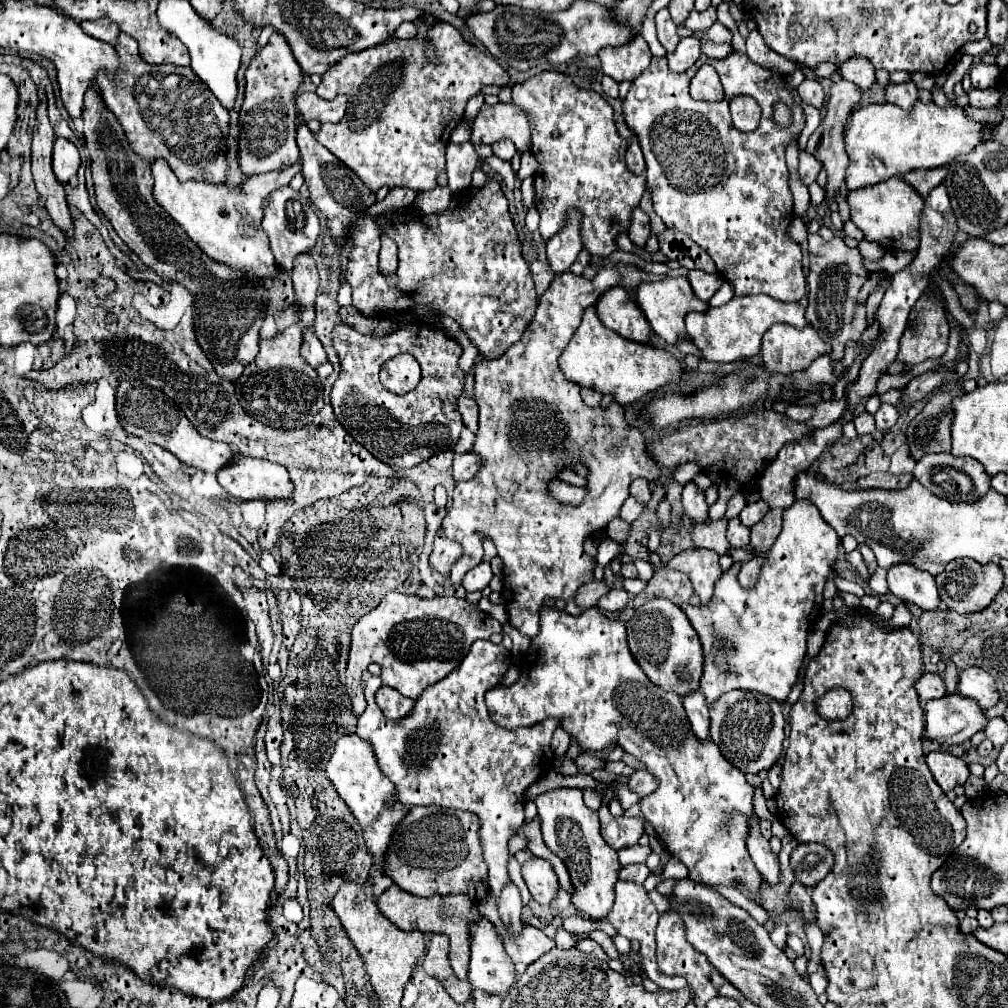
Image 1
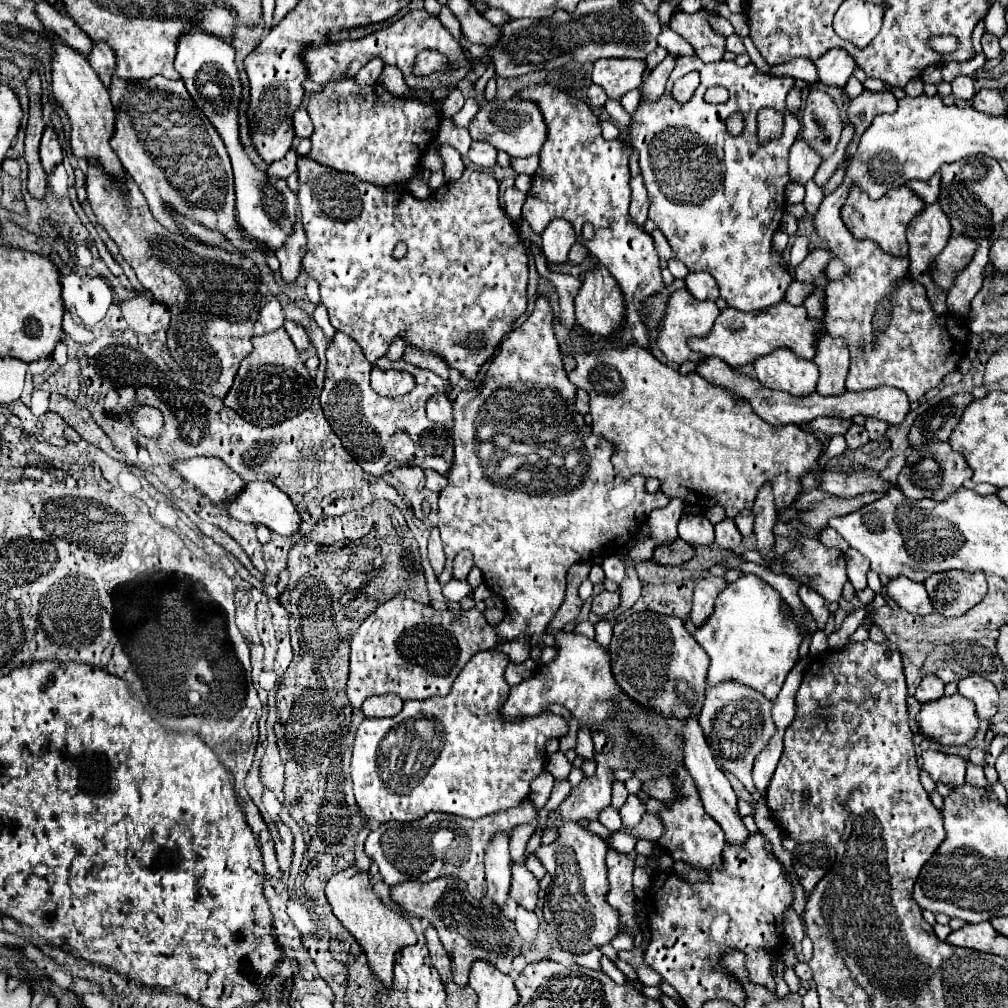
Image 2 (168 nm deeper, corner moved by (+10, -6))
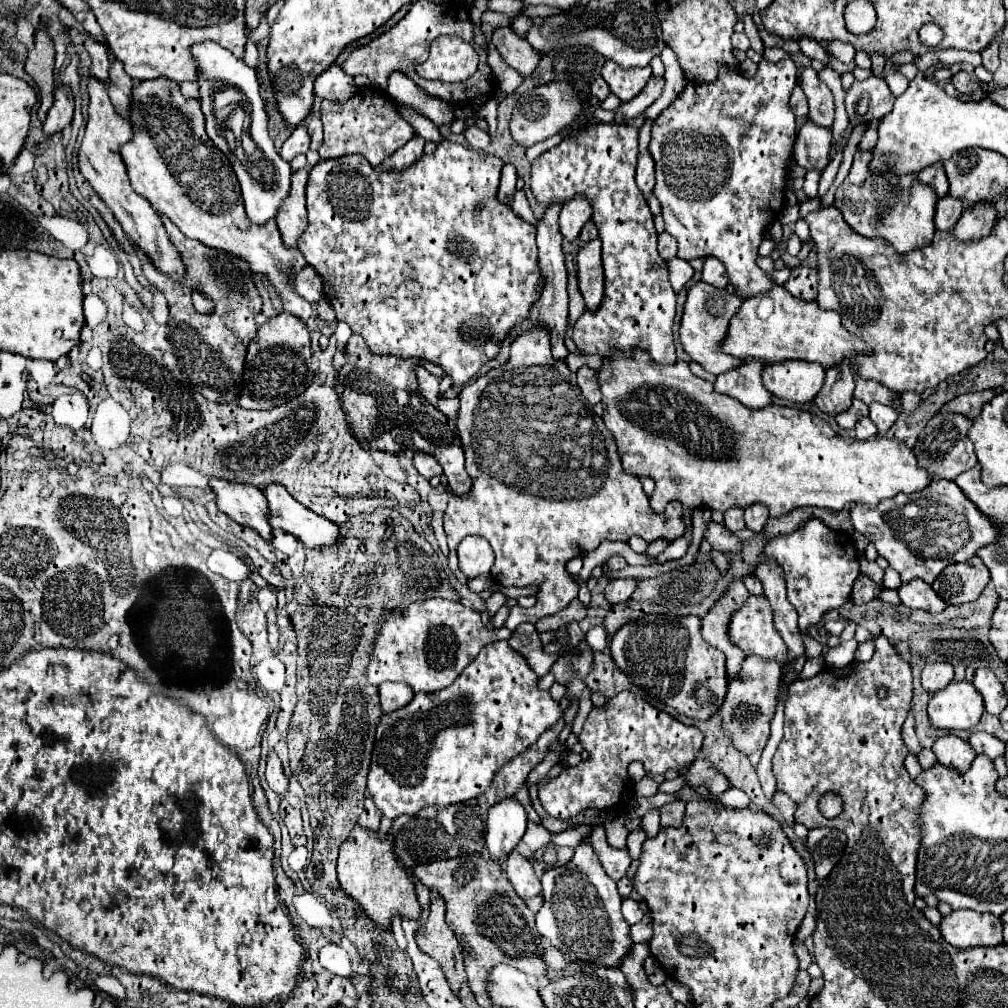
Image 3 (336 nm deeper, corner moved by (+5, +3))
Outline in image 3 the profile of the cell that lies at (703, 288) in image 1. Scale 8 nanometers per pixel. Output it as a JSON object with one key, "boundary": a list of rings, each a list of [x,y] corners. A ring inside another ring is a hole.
{"boundary":[[[707,257],[705,265],[703,265],[703,277],[701,277],[701,279],[703,279],[705,283],[709,283],[709,285],[719,287],[719,289],[727,287],[727,283],[729,283],[725,265],[723,265],[719,259],[715,259],[715,257]]]}

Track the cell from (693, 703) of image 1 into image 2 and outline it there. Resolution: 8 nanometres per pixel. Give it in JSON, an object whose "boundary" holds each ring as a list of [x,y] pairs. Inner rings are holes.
{"boundary":[[[688,718],[688,720],[682,720],[682,744],[684,744],[684,764],[690,772],[690,776],[694,778],[696,786],[698,786],[698,792],[700,792],[700,798],[704,802],[704,808],[706,812],[722,826],[724,834],[726,834],[726,840],[730,844],[744,844],[744,840],[750,836],[750,832],[746,830],[740,814],[738,814],[738,806],[736,806],[736,794],[734,794],[734,788],[730,786],[726,774],[718,768],[706,740],[704,740],[704,734],[702,734],[702,728],[698,724],[696,718]]]}

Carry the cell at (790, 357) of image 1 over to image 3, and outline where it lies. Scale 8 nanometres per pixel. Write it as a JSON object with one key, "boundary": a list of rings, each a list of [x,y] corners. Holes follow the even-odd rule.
{"boundary":[[[783,361],[763,369],[763,383],[771,395],[799,405],[811,403],[823,387],[825,371],[819,363]]]}

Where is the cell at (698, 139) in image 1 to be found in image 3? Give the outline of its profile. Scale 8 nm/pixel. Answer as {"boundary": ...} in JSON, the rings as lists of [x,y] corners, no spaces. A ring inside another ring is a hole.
{"boundary":[[[761,59],[755,77],[745,77],[733,69],[721,69],[717,81],[707,85],[687,83],[683,93],[655,119],[649,151],[655,159],[657,183],[655,197],[661,203],[665,231],[679,243],[677,257],[691,261],[695,257],[715,255],[729,273],[737,295],[749,299],[773,287],[767,273],[755,263],[757,247],[765,229],[783,209],[789,157],[795,143],[795,115],[789,107],[789,95],[797,83],[797,67],[791,59],[771,63]]]}

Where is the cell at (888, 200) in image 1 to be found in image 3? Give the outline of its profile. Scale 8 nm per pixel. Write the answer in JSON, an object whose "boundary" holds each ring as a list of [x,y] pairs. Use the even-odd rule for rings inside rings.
{"boundary":[[[857,149],[851,171],[835,193],[835,207],[841,211],[847,225],[863,237],[887,239],[899,253],[909,253],[917,247],[925,247],[935,233],[935,191],[929,185],[919,183],[917,173],[873,173],[869,169],[871,159],[871,151]]]}

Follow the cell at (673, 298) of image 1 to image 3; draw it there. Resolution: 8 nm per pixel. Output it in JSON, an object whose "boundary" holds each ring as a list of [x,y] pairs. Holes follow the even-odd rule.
{"boundary":[[[703,281],[691,285],[691,289],[687,293],[687,303],[685,303],[683,319],[681,319],[681,329],[679,329],[681,345],[687,351],[687,355],[691,357],[691,361],[697,361],[705,371],[709,371],[713,375],[721,375],[743,363],[741,359],[725,355],[721,351],[721,343],[723,343],[723,337],[727,335],[729,321],[739,311],[741,303],[743,303],[743,299],[739,295],[729,293],[727,289],[717,289]],[[707,301],[709,301],[709,305],[707,305]]]}

